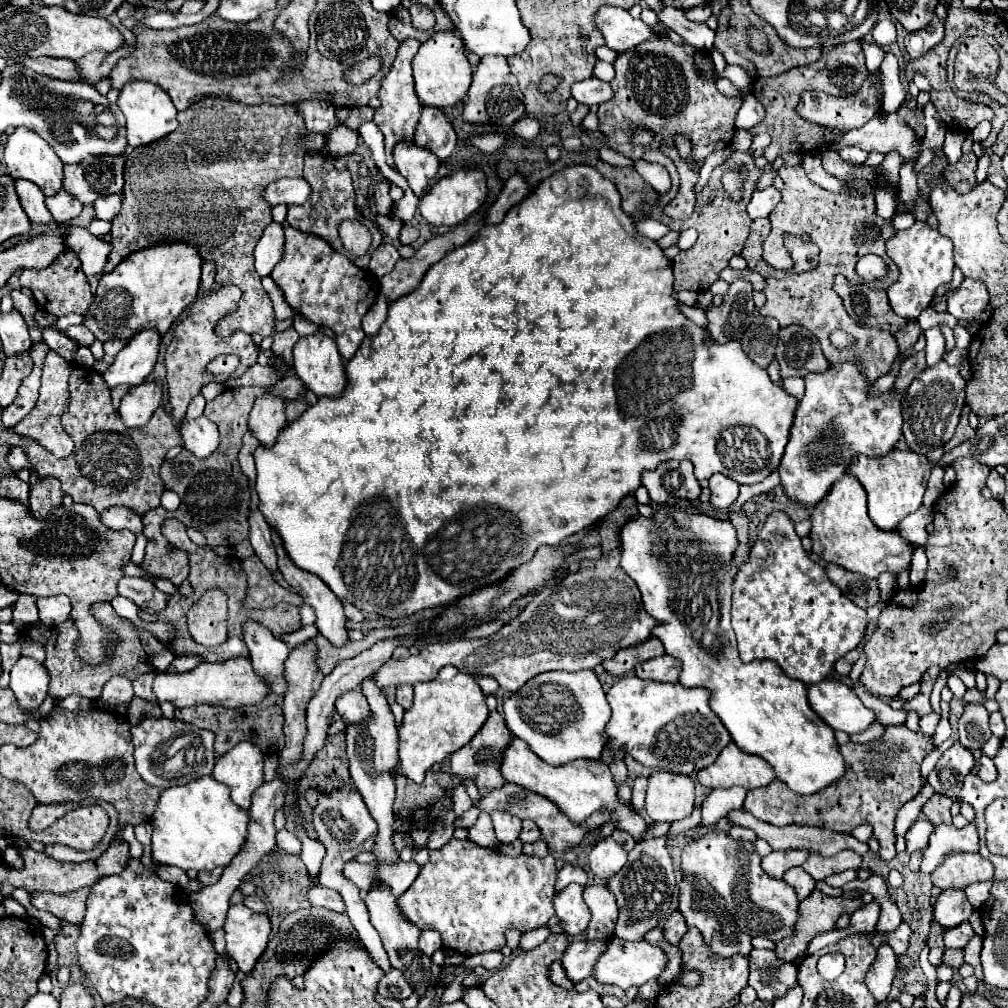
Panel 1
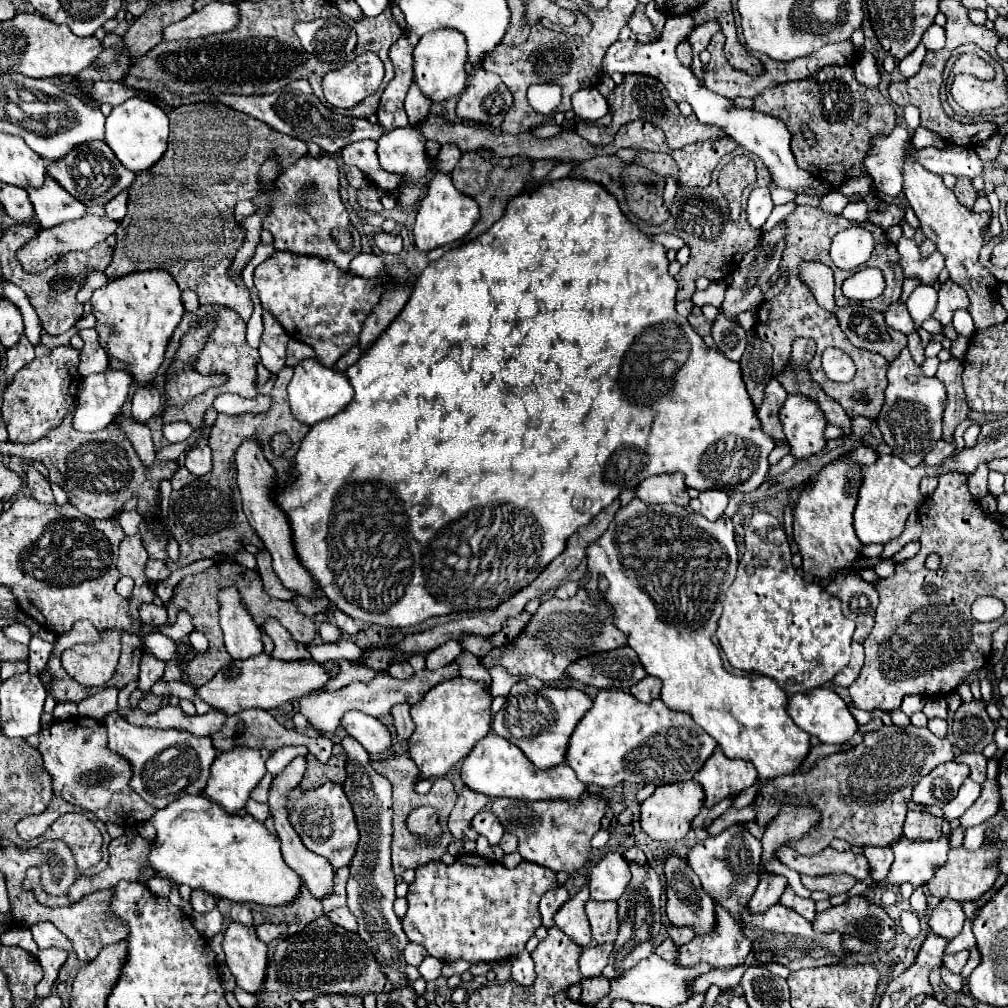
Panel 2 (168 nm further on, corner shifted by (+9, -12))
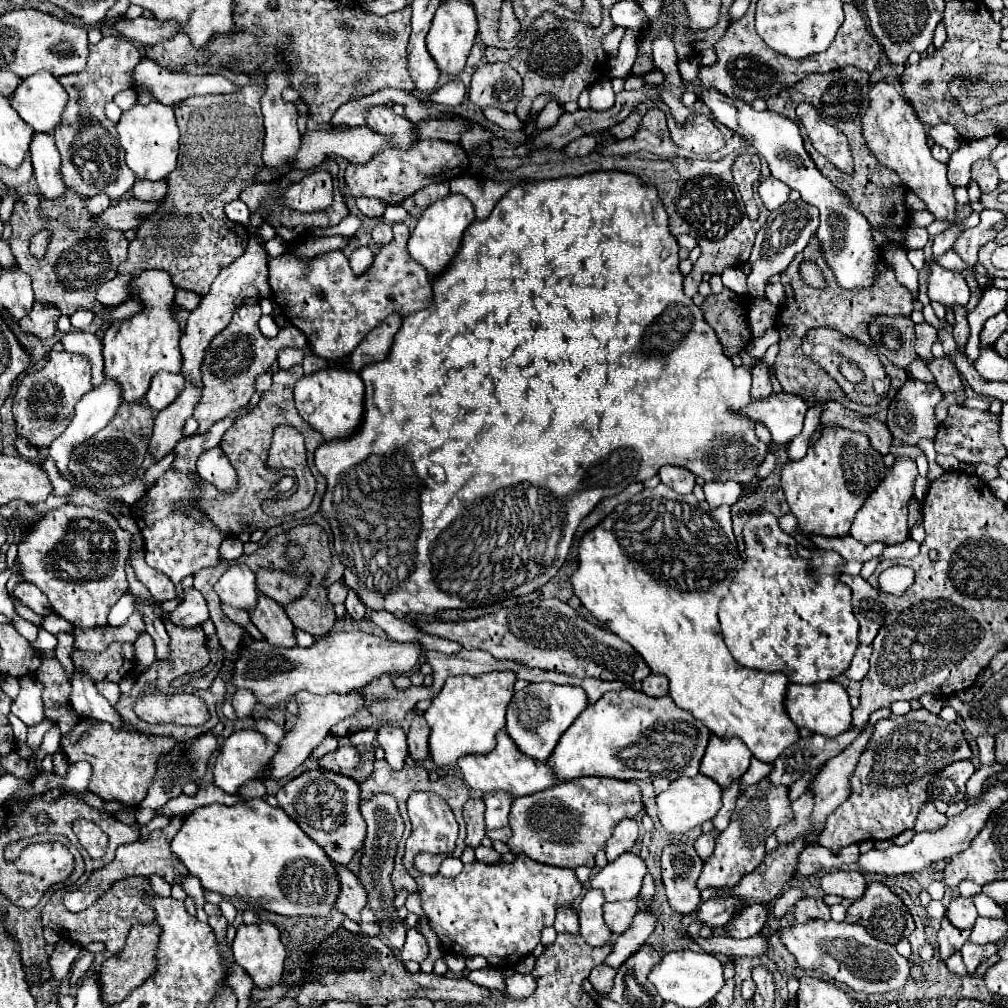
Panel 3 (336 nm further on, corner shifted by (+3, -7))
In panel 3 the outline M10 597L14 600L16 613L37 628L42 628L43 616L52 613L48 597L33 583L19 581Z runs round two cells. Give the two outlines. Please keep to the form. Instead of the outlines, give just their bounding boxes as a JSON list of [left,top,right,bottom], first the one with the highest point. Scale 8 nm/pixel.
[[10,580,52,616],[14,602,43,628]]

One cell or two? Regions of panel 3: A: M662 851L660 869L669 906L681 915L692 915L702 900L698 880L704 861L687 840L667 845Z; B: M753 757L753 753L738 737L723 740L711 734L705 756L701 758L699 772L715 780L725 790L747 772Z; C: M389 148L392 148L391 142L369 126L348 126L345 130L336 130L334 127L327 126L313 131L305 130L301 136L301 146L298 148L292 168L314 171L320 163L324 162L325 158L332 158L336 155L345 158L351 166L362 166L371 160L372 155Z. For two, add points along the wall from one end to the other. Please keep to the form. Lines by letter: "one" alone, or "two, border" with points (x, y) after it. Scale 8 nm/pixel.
A: one
B: one
C: one

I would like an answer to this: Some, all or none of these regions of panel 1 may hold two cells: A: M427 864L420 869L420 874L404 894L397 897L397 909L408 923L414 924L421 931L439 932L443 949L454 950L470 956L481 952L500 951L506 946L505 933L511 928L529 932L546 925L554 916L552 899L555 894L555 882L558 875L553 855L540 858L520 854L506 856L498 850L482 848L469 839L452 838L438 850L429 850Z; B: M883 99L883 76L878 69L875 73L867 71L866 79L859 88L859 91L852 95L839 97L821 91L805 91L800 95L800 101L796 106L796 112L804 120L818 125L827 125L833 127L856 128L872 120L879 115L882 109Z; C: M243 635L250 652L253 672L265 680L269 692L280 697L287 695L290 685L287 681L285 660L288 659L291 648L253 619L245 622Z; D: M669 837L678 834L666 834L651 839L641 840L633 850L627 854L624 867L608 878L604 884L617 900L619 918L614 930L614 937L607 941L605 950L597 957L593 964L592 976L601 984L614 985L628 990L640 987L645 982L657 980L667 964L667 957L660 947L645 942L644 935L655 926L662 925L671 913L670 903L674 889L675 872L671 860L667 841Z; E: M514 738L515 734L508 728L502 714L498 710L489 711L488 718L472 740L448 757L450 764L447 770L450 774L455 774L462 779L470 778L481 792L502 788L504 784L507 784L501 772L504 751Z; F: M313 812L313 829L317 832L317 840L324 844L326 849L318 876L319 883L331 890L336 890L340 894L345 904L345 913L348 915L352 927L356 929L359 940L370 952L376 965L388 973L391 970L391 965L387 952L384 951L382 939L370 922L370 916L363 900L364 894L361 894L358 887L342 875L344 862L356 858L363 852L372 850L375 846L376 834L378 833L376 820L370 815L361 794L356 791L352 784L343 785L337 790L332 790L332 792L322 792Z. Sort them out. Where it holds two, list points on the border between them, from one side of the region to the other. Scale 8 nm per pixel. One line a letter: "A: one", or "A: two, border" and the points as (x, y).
A: one
B: one
C: one
D: two, border (614, 937), (624, 940), (642, 939)
E: one
F: one

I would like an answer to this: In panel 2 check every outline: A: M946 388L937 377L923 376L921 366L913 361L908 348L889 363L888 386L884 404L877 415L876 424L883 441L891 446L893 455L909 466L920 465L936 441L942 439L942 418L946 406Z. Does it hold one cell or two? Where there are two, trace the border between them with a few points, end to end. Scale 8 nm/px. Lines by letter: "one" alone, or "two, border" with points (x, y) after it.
A: one

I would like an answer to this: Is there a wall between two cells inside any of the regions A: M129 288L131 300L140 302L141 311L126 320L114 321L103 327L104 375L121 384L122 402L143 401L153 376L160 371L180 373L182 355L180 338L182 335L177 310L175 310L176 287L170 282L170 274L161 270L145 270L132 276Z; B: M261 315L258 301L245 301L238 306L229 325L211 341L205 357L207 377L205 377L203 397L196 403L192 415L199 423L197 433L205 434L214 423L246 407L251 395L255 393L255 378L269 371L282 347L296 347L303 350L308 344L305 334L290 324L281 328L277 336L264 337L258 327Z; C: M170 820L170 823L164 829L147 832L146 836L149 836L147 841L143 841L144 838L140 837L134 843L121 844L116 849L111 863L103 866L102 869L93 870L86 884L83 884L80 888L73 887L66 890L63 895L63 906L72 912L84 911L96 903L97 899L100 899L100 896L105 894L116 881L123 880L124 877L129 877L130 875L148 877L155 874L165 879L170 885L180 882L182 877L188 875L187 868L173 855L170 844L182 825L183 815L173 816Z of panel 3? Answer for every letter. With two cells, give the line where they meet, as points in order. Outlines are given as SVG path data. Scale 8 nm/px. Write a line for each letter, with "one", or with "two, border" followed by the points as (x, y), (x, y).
A: one
B: one
C: one

